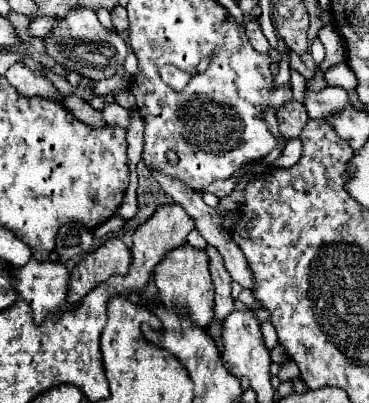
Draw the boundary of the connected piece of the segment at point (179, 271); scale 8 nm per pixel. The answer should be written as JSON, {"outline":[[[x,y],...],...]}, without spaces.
{"outline":[[[183,244],[183,246],[179,246],[179,248],[171,250],[171,252],[155,266],[155,270],[153,270],[153,280],[155,280],[157,288],[159,288],[159,298],[161,298],[163,304],[167,304],[167,306],[177,304],[177,308],[187,310],[189,318],[191,318],[195,324],[199,324],[199,326],[203,326],[203,328],[209,326],[209,322],[211,322],[211,318],[213,318],[213,294],[215,294],[215,290],[213,290],[211,272],[209,272],[209,258],[205,256],[205,250],[197,250],[197,248],[189,246],[189,244]]]}

